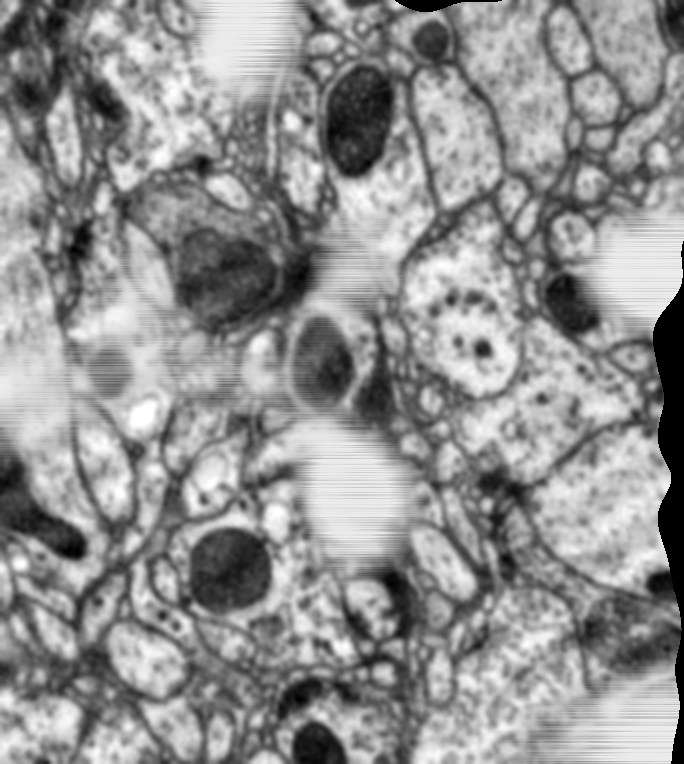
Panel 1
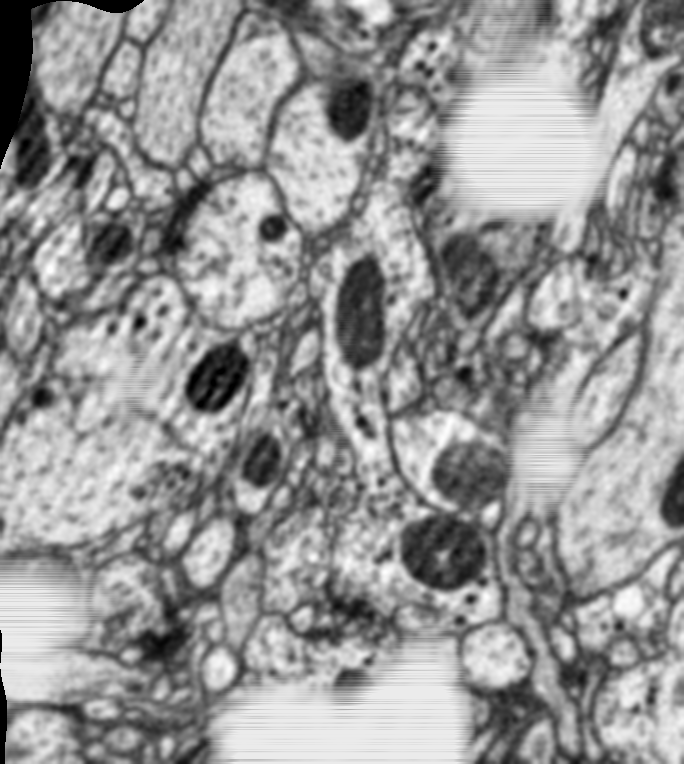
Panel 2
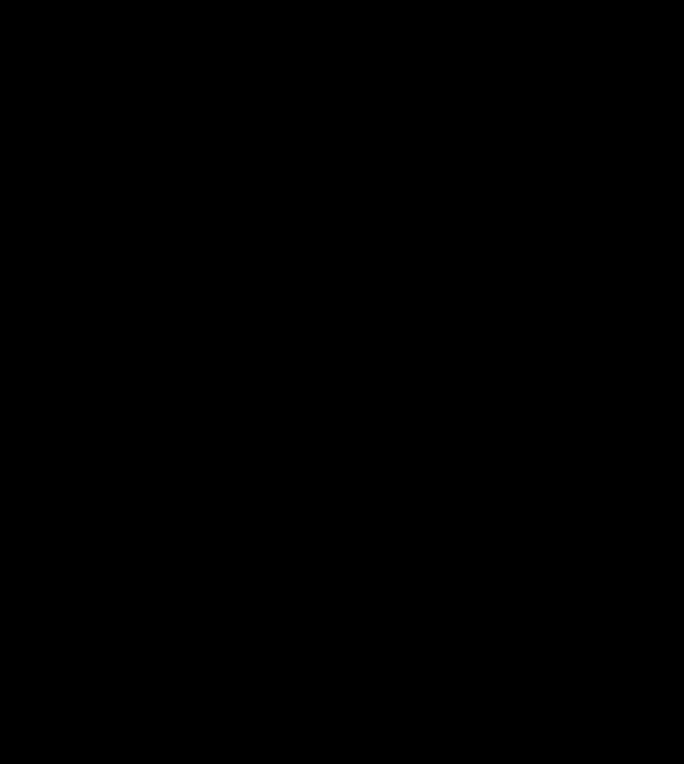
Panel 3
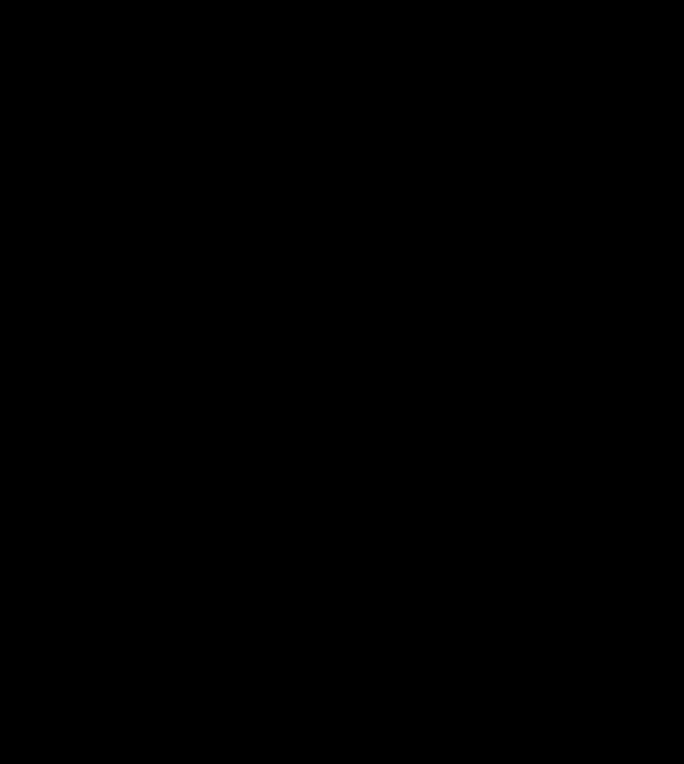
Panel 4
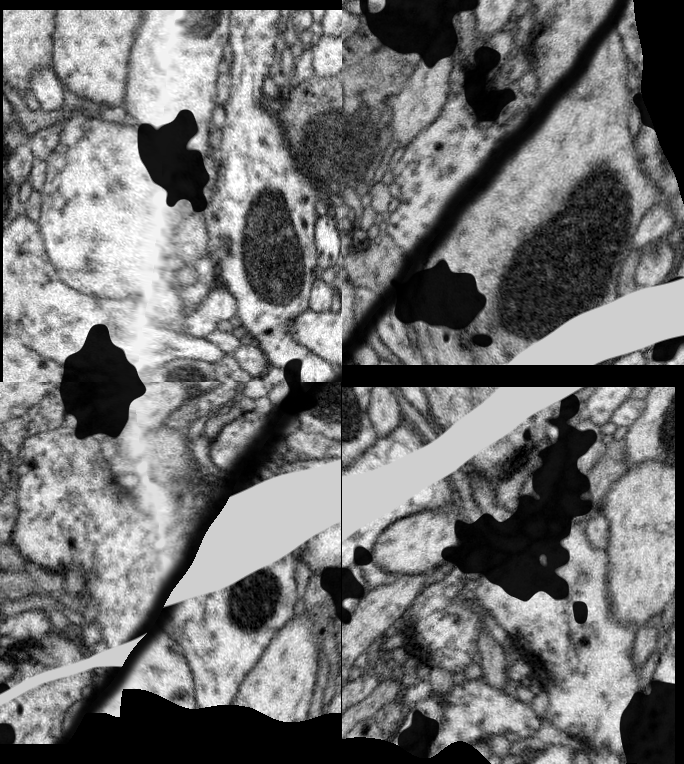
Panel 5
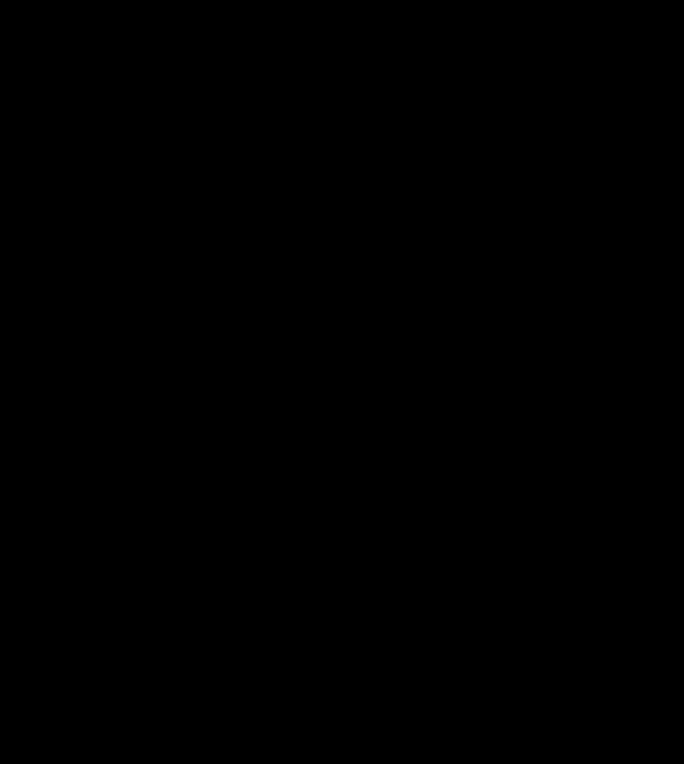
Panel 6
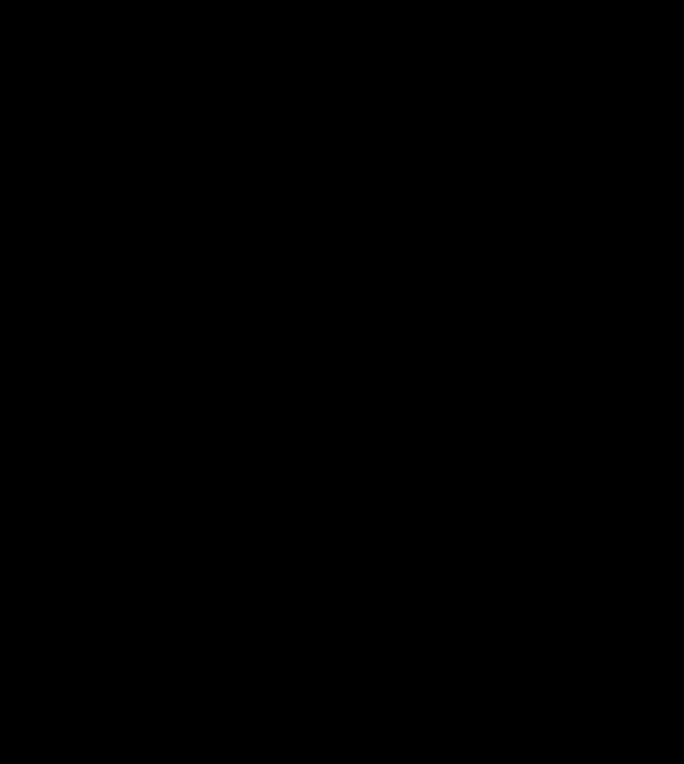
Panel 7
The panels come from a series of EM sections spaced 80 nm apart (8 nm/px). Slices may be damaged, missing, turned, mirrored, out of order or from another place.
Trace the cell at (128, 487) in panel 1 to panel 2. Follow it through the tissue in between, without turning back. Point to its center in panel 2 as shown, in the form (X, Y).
(603, 400)

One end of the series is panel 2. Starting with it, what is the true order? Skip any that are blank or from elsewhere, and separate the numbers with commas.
2, 5, 1

